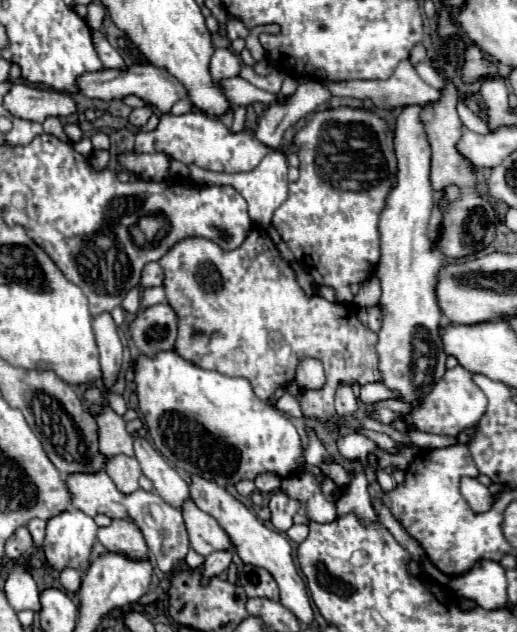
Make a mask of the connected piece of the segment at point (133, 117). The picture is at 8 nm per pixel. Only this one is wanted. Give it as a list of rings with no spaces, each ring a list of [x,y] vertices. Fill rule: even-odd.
[[[144,106],[144,108],[134,108],[132,110],[132,114],[128,116],[128,120],[130,120],[130,124],[132,126],[136,126],[136,128],[142,128],[146,122],[148,122],[148,118],[154,114],[154,110],[150,108],[150,106]]]

